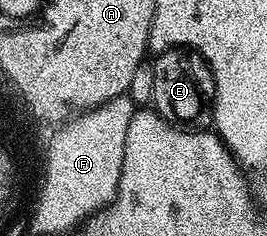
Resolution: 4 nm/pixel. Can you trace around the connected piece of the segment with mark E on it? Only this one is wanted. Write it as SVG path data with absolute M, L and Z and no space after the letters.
M172 47L160 52L152 60L154 73L154 91L151 102L152 110L162 115L169 123L176 123L186 129L201 129L213 118L213 94L215 81L207 61L197 51L188 47Z

